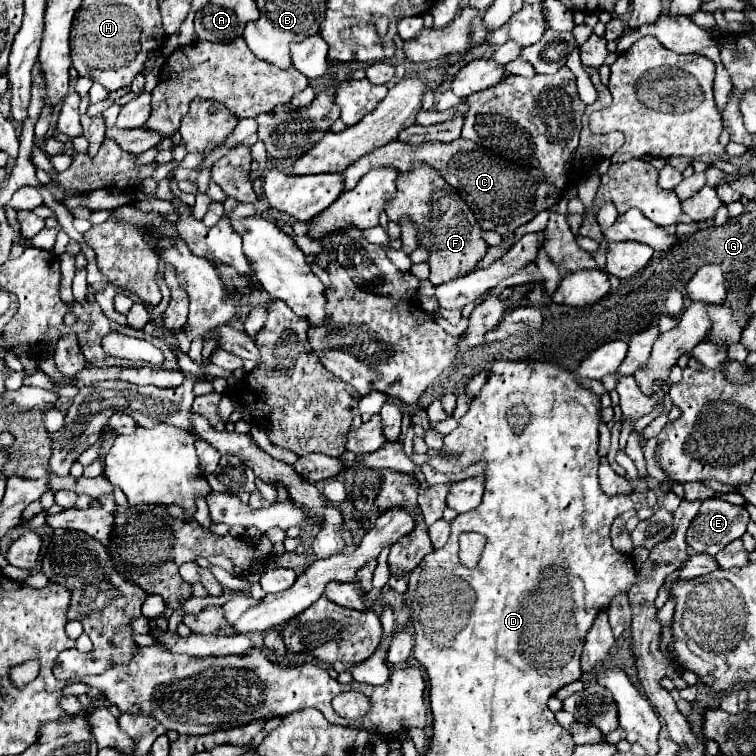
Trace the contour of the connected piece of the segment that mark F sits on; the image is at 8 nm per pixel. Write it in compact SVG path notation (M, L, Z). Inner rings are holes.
M413 163L409 171L399 173L395 185L397 191L387 201L385 213L391 221L399 223L399 219L407 215L419 225L417 243L431 251L429 281L441 285L443 281L455 279L459 273L473 271L477 261L487 253L487 243L481 239L481 227L459 193L447 185L435 167L427 163Z

